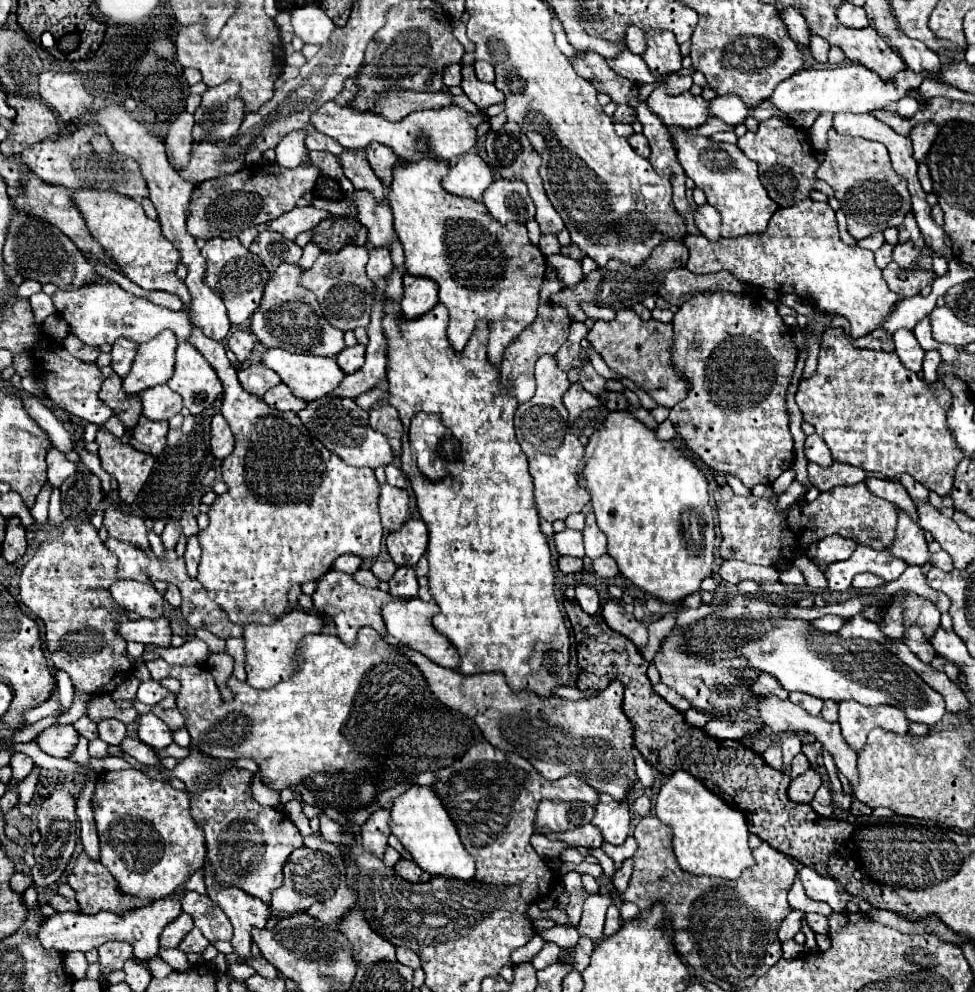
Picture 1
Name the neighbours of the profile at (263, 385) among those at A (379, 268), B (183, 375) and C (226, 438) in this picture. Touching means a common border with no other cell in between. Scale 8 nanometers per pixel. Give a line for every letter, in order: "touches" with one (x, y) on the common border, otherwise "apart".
A: apart
B: apart
C: apart

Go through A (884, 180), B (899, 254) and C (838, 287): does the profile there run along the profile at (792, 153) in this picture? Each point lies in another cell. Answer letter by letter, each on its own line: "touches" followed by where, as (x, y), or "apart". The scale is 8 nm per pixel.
A: touches (817, 170)
B: apart
C: touches (794, 203)

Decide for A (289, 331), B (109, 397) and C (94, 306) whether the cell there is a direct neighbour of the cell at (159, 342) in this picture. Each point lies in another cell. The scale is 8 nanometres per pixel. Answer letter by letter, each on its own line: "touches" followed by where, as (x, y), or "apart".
A: apart
B: touches (126, 391)
C: touches (159, 333)

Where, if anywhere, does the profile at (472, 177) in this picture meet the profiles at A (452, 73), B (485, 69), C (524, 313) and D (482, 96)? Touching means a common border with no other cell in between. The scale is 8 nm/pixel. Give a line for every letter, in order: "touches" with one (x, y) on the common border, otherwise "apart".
A: apart
B: apart
C: touches (453, 194)
D: apart

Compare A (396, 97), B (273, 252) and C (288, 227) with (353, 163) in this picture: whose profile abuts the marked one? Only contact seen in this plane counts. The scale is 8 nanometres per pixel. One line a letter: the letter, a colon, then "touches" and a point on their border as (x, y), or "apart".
A: apart
B: apart
C: apart

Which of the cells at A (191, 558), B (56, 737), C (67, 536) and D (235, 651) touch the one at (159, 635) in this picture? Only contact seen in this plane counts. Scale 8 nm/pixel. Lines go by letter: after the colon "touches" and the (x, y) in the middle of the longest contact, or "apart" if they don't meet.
A: apart
B: apart
C: touches (115, 626)
D: apart

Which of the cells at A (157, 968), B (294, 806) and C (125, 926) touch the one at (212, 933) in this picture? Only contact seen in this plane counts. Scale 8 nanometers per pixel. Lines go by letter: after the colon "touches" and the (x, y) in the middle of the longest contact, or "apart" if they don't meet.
A: apart
B: apart
C: touches (180, 903)

